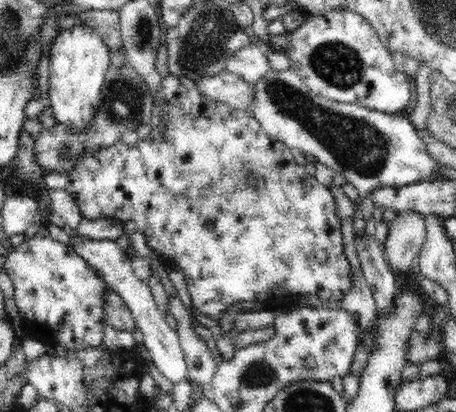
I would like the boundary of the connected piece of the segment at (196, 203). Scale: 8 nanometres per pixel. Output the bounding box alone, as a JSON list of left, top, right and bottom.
[45,75,353,319]

